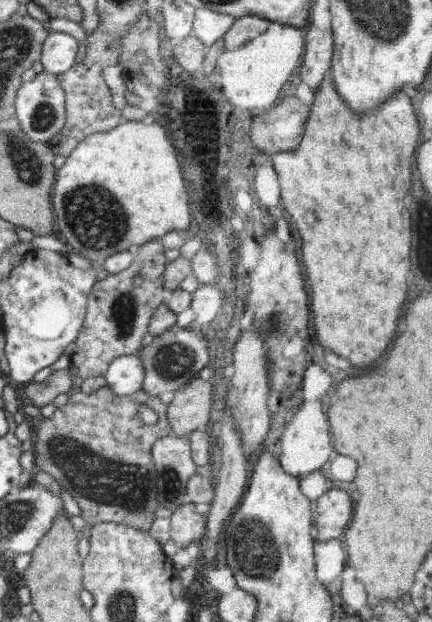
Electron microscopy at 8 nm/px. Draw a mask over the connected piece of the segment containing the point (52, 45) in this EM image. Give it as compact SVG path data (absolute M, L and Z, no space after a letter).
M48 32L41 51L40 63L46 72L60 74L76 63L78 40L65 32Z

